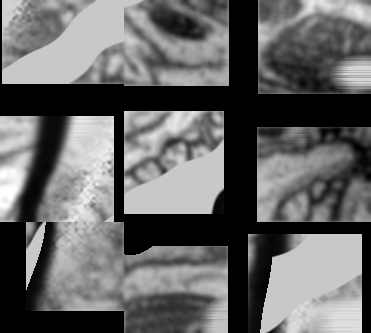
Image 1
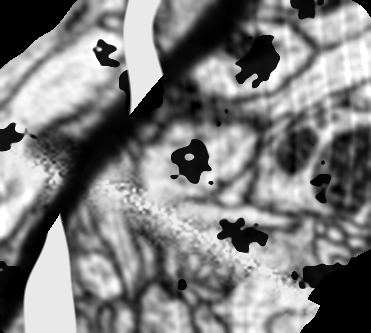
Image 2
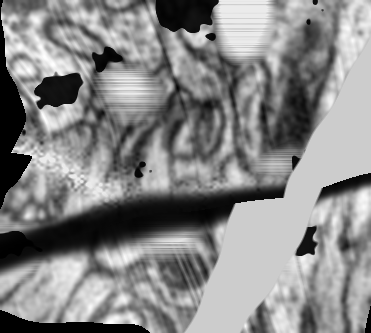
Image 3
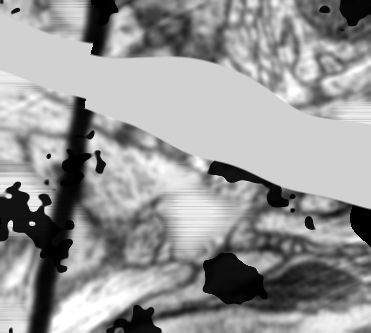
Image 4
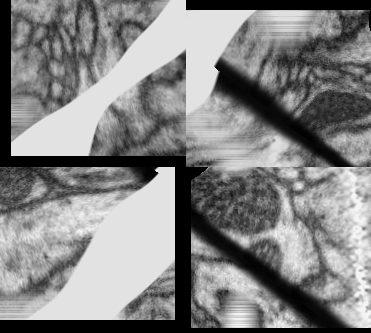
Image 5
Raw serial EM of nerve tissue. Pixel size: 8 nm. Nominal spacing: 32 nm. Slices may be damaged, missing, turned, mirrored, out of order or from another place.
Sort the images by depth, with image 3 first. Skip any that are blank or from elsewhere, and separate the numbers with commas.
3, 2, 5, 4, 1

